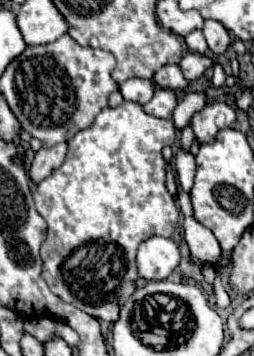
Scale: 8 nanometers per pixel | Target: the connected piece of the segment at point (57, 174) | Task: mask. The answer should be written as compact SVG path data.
M123 101L115 109L105 107L91 127L79 131L69 141L65 163L43 179L33 193L37 211L47 221L47 237L41 245L41 275L59 299L75 305L91 317L107 323L117 321L121 295L123 301L127 301L135 291L135 281L139 279L135 265L139 243L153 235L171 237L179 219L173 195L165 187L165 159L161 155L161 149L175 141L177 129L171 119L147 115L139 103L131 101Z

